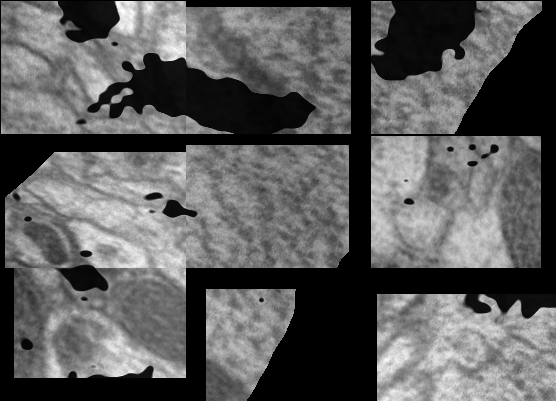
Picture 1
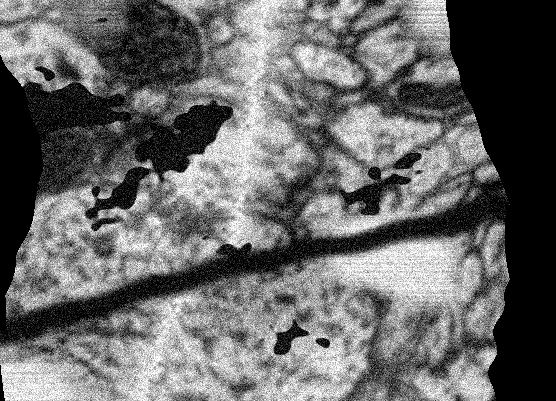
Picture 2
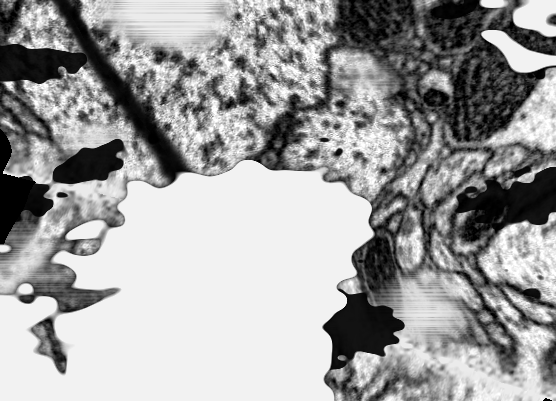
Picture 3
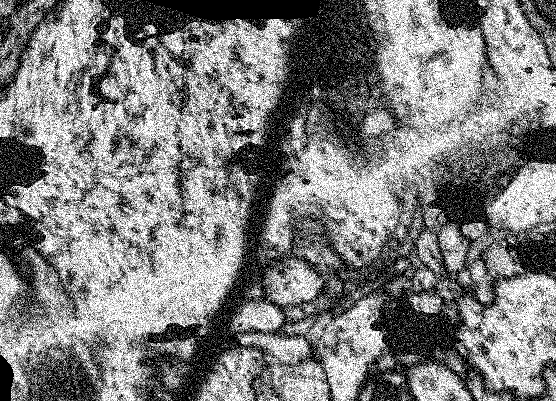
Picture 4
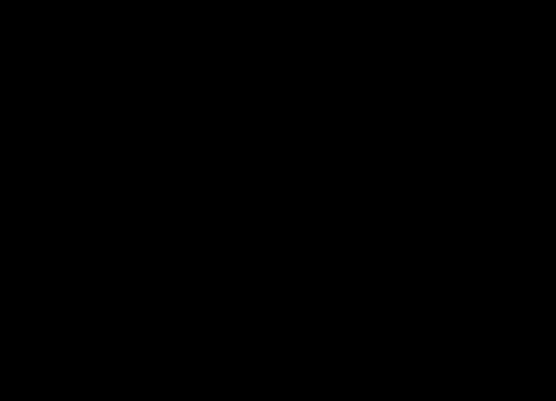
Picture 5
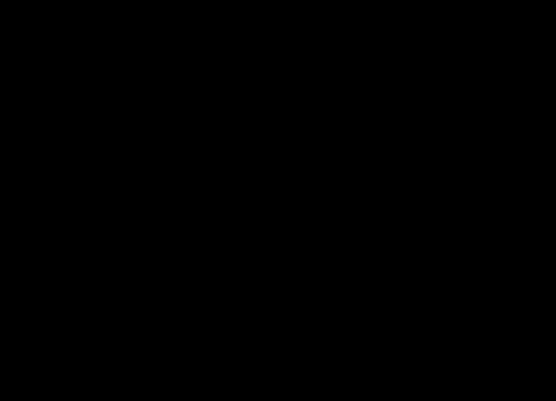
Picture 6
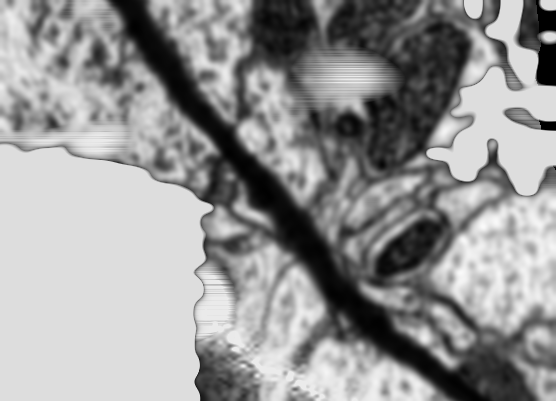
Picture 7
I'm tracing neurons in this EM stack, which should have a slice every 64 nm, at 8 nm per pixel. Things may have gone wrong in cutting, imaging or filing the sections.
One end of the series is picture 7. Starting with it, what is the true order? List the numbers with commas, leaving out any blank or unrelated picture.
7, 3, 1, 2, 4

